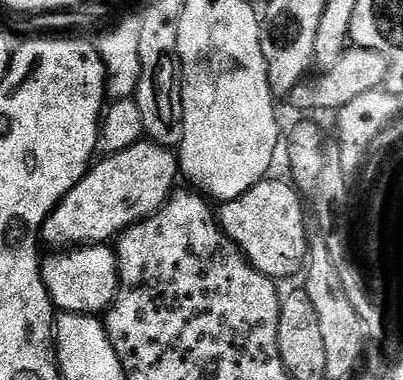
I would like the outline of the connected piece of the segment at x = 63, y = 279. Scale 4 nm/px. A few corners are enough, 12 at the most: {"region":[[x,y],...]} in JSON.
{"region":[[108,244],[48,255],[54,310],[101,315],[117,294]]}

